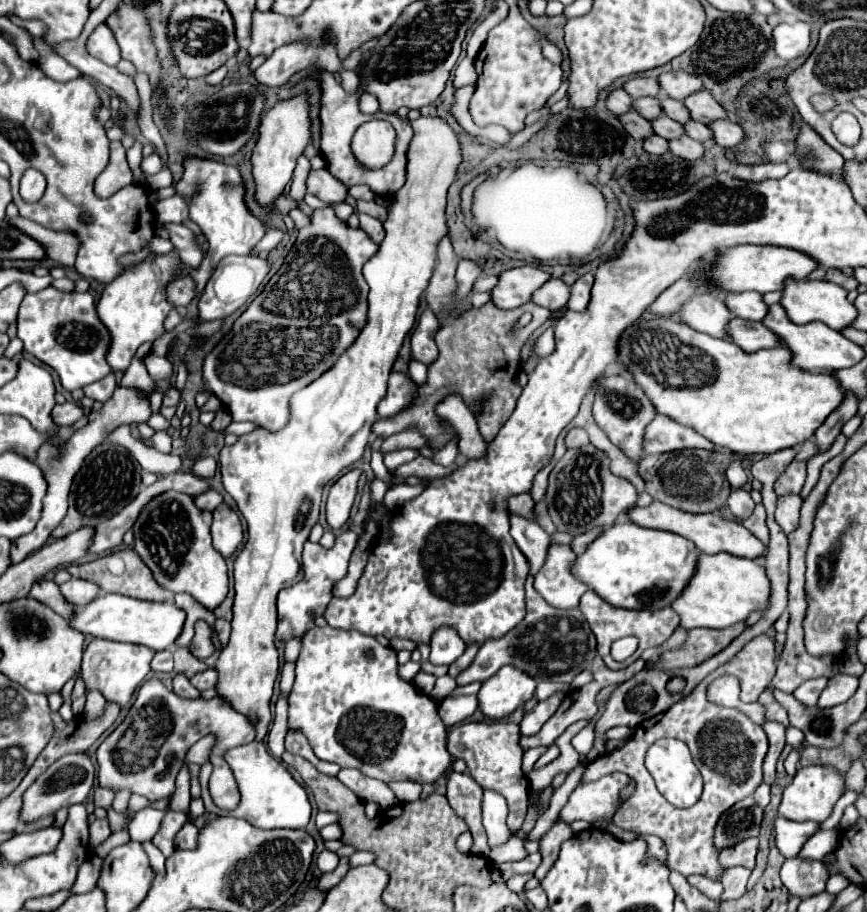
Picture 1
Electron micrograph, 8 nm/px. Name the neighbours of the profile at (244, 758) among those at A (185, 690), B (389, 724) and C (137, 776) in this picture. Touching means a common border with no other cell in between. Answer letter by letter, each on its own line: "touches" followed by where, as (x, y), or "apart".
A: apart
B: apart
C: touches (233, 777)

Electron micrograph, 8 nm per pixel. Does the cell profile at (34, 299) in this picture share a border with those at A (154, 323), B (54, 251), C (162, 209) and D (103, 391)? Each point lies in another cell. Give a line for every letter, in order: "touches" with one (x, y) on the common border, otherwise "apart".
A: touches (108, 334)
B: apart
C: apart
D: touches (96, 380)

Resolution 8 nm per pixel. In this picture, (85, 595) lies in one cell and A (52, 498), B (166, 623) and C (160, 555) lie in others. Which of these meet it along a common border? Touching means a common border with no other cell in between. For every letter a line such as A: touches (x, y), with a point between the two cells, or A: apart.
A: apart
B: touches (90, 602)
C: apart

